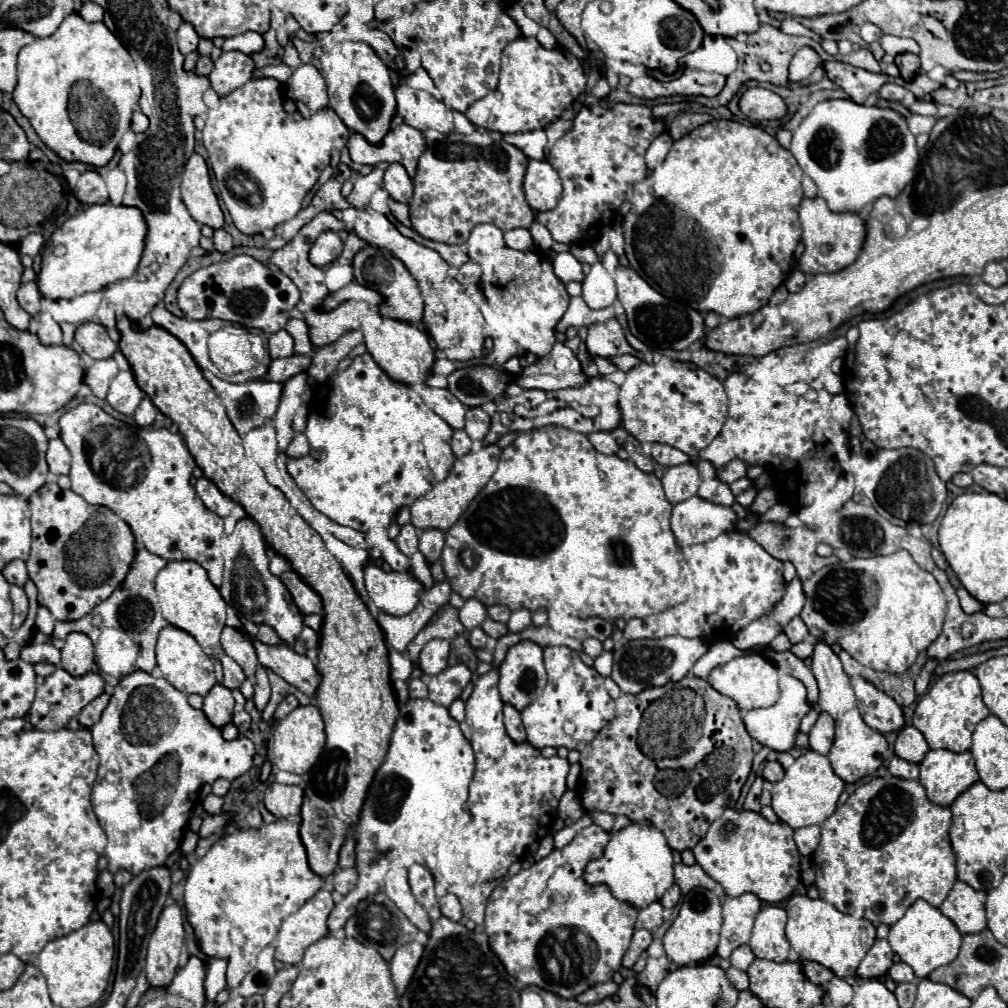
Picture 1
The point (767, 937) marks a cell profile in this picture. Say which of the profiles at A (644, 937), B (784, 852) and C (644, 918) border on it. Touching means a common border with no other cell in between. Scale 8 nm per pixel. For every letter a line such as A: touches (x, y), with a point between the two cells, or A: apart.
A: apart
B: touches (774, 904)
C: apart

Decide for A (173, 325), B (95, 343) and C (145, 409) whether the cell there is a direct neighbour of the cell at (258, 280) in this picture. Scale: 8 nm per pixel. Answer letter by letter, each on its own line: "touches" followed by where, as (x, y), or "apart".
A: touches (205, 319)
B: apart
C: apart

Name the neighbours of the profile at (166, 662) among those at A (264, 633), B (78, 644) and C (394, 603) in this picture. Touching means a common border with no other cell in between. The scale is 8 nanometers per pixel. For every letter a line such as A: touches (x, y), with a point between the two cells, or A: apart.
A: apart
B: apart
C: apart

